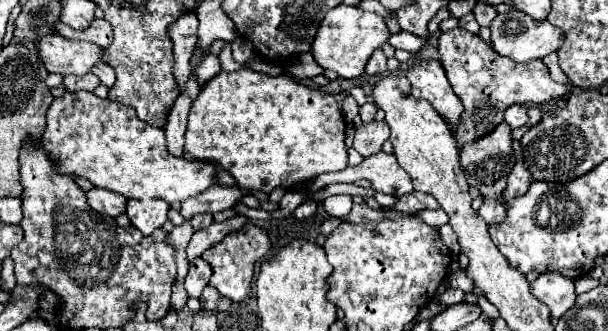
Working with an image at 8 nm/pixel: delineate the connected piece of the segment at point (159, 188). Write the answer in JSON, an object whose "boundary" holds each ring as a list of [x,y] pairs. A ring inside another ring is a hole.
{"boundary":[[[88,91],[64,93],[62,97],[54,99],[52,107],[46,113],[46,129],[42,135],[42,143],[44,149],[50,153],[50,157],[58,161],[60,173],[74,173],[86,177],[88,181],[92,181],[94,187],[122,193],[128,199],[140,199],[140,201],[164,199],[168,205],[172,205],[176,201],[182,203],[184,199],[196,197],[208,187],[218,183],[216,163],[170,155],[166,149],[166,137],[162,129],[156,129],[144,123],[142,119],[138,119],[132,107],[124,107],[110,99],[100,99]]]}

